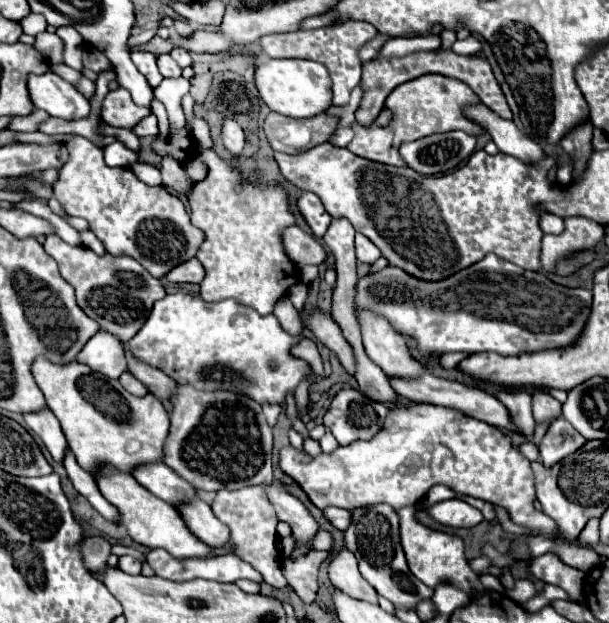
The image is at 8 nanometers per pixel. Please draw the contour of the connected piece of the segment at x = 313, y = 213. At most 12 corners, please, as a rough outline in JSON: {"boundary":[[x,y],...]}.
{"boundary":[[304,192],[298,208],[316,238],[332,222],[318,196]]}

